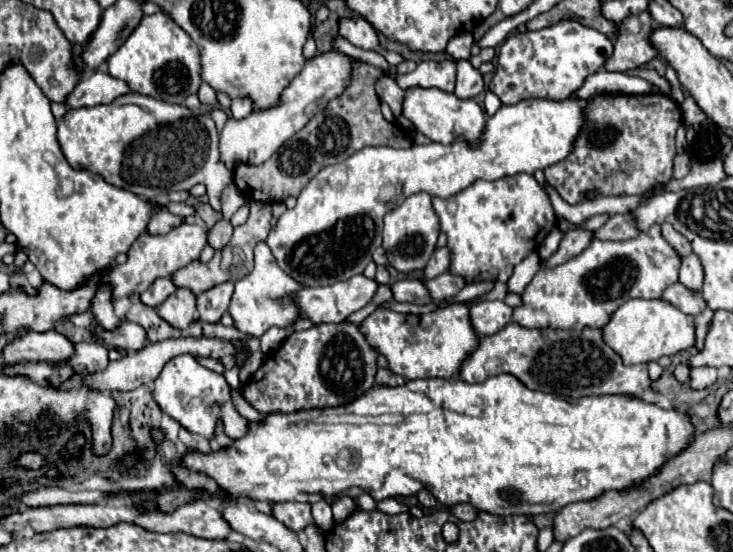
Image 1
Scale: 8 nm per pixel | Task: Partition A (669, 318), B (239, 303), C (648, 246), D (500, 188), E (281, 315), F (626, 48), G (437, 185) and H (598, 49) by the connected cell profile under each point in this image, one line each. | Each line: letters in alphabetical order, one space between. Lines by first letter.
A
B E
C
D
F
G
H

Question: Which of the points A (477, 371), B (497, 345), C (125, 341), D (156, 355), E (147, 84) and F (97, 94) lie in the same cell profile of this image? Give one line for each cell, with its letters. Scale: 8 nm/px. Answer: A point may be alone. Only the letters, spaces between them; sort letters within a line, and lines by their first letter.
A B
C
D
E
F

